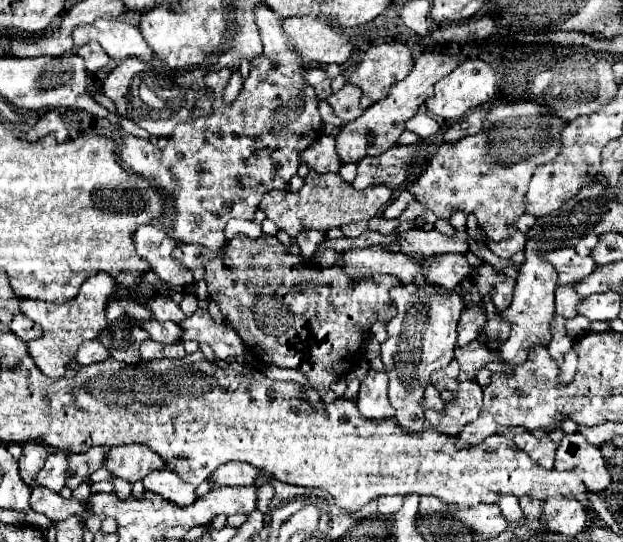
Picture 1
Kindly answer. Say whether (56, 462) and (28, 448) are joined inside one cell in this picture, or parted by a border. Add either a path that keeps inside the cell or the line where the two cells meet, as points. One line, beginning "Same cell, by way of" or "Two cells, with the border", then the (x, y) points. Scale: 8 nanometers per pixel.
Two cells, with the border (31, 485), (35, 481), (37, 473), (44, 467), (50, 451)

